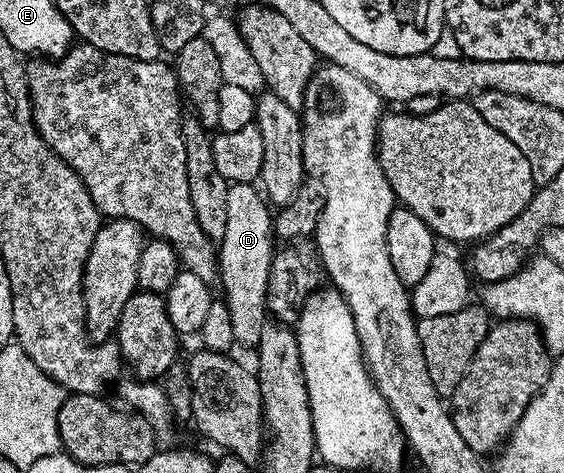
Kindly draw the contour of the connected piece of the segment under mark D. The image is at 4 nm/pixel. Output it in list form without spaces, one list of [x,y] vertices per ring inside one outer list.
[[[253,183],[231,184],[228,222],[224,225],[224,238],[217,249],[220,288],[226,291],[224,301],[231,314],[232,334],[239,345],[250,349],[258,345],[260,330],[264,330],[268,322],[266,291],[269,268],[276,251],[272,212],[269,210],[263,193]]]

